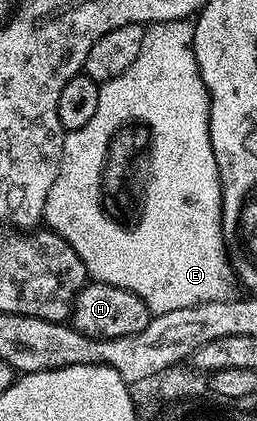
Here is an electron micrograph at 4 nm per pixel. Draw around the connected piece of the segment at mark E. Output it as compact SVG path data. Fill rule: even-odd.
M190 20L156 21L146 26L141 55L137 55L137 59L133 59L133 63L125 67L125 71L121 71L117 79L109 79L100 84L97 112L93 114L93 119L89 119L85 127L70 130L64 136L61 167L45 199L43 212L46 228L64 237L69 247L73 247L73 251L81 255L81 263L85 263L88 274L95 281L121 287L125 291L133 291L133 295L140 297L155 315L205 302L230 300L234 296L235 283L237 284L237 273L230 262L229 251L223 237L223 184L219 181L217 159L213 155L213 143L209 139L211 100L201 79L201 71L197 67L194 43L195 27Z

